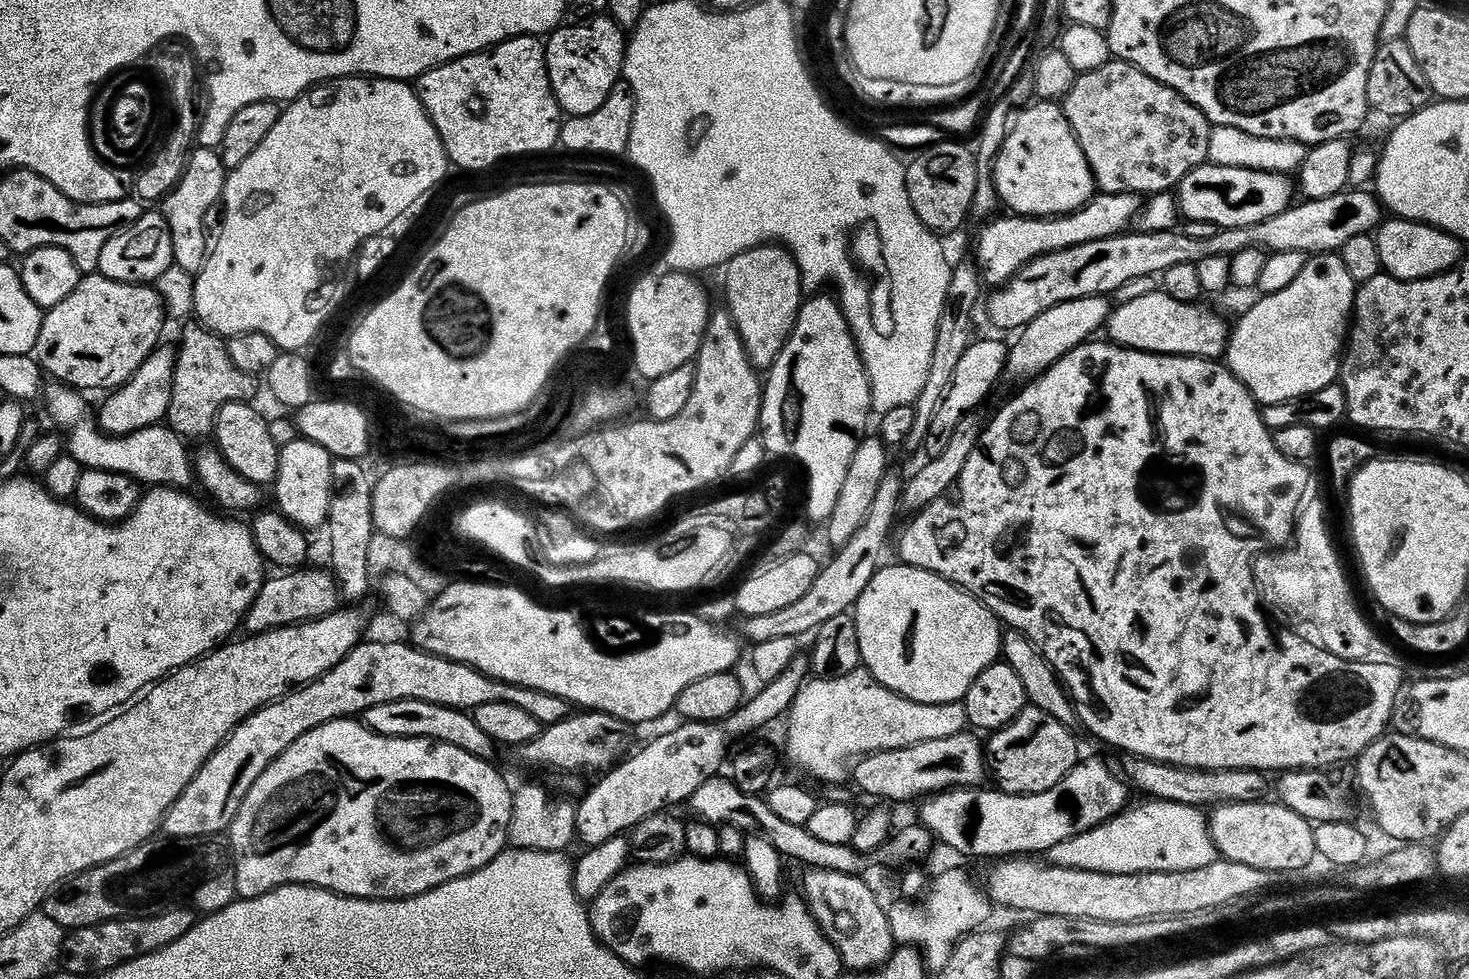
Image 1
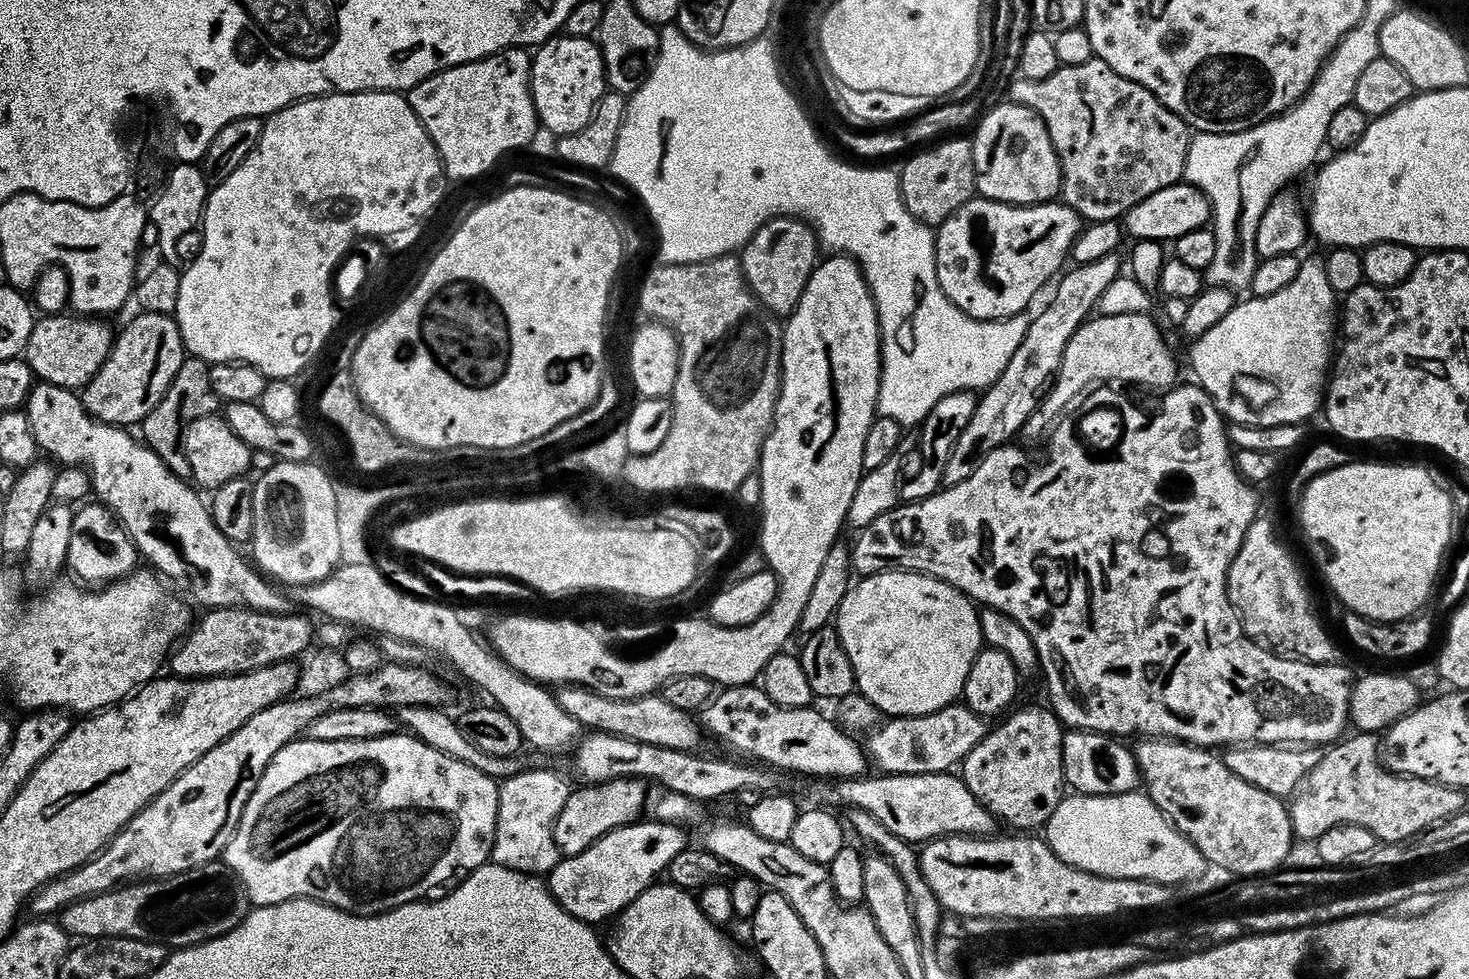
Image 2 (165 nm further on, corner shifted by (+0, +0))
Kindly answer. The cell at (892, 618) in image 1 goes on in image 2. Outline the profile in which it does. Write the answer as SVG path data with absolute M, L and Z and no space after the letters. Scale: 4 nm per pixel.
M877 574L856 583L838 606L834 627L852 663L859 695L868 697L881 713L888 712L884 714L933 712L957 703L972 658L982 647L980 617L974 614L973 601L954 586L923 574Z

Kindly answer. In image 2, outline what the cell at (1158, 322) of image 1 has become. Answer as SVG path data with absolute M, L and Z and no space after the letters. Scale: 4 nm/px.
M1148 312L1109 316L1096 314L1085 320L1070 338L1070 342L1066 342L1060 372L1047 396L1041 400L1040 407L1024 423L1022 436L1036 440L1041 435L1041 439L1049 427L1048 420L1055 421L1061 415L1059 412L1076 395L1079 397L1093 386L1104 386L1109 382L1116 382L1112 380L1121 380L1124 384L1145 384L1148 388L1160 388L1159 390L1173 387L1178 380L1176 360L1164 338L1165 333L1157 327L1157 321Z

